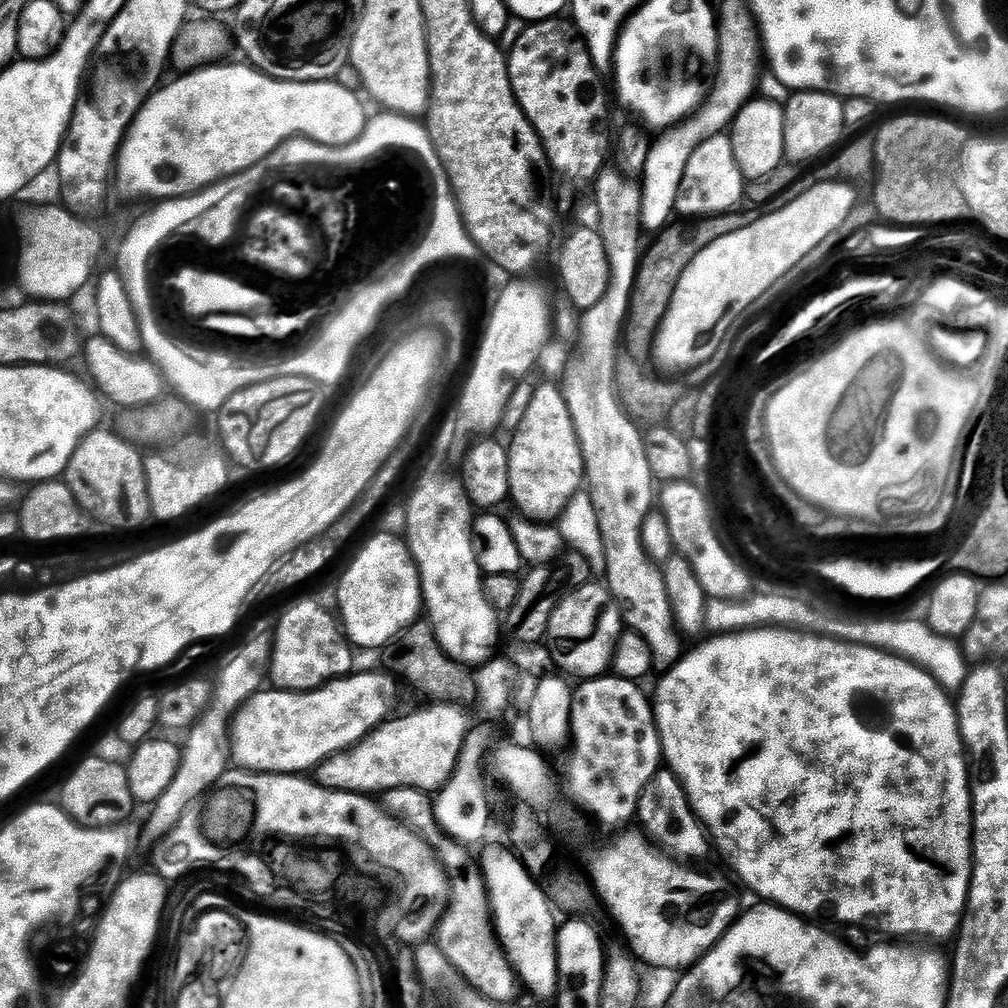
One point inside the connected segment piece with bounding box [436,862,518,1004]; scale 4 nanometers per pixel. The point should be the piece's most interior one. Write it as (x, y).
(459, 933)

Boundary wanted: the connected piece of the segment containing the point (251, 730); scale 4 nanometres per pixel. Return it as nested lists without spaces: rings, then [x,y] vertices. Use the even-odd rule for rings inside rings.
[[[358,672],[331,680],[313,692],[257,692],[236,713],[230,726],[232,760],[254,772],[304,774],[337,752],[348,751],[389,719],[388,711],[396,704],[395,675]]]

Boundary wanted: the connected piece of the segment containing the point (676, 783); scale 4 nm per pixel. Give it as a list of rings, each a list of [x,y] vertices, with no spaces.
[[[661,770],[656,773],[655,778],[650,781],[640,795],[640,806],[638,809],[639,823],[644,823],[643,831],[650,835],[653,845],[661,853],[675,858],[680,862],[696,862],[708,852],[710,848],[710,836],[699,816],[693,810],[688,796],[680,784],[680,777],[671,770]]]

